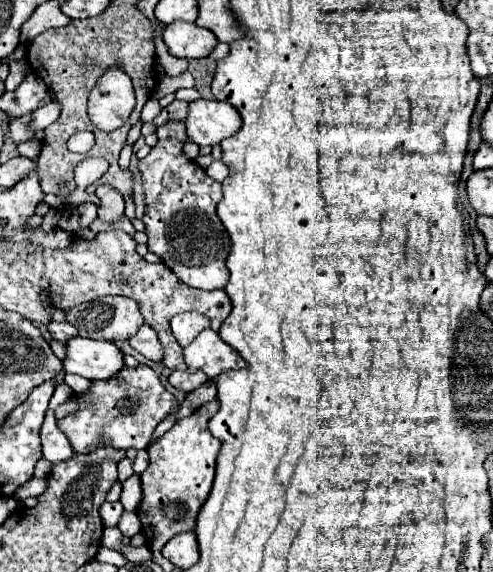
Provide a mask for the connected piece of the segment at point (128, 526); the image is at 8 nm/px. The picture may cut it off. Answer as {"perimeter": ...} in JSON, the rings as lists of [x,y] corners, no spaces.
{"perimeter":[[[123,512],[117,528],[121,530],[123,536],[129,536],[131,538],[131,536],[135,536],[135,534],[141,532],[141,522],[139,522],[139,518],[137,518],[135,512]]]}

